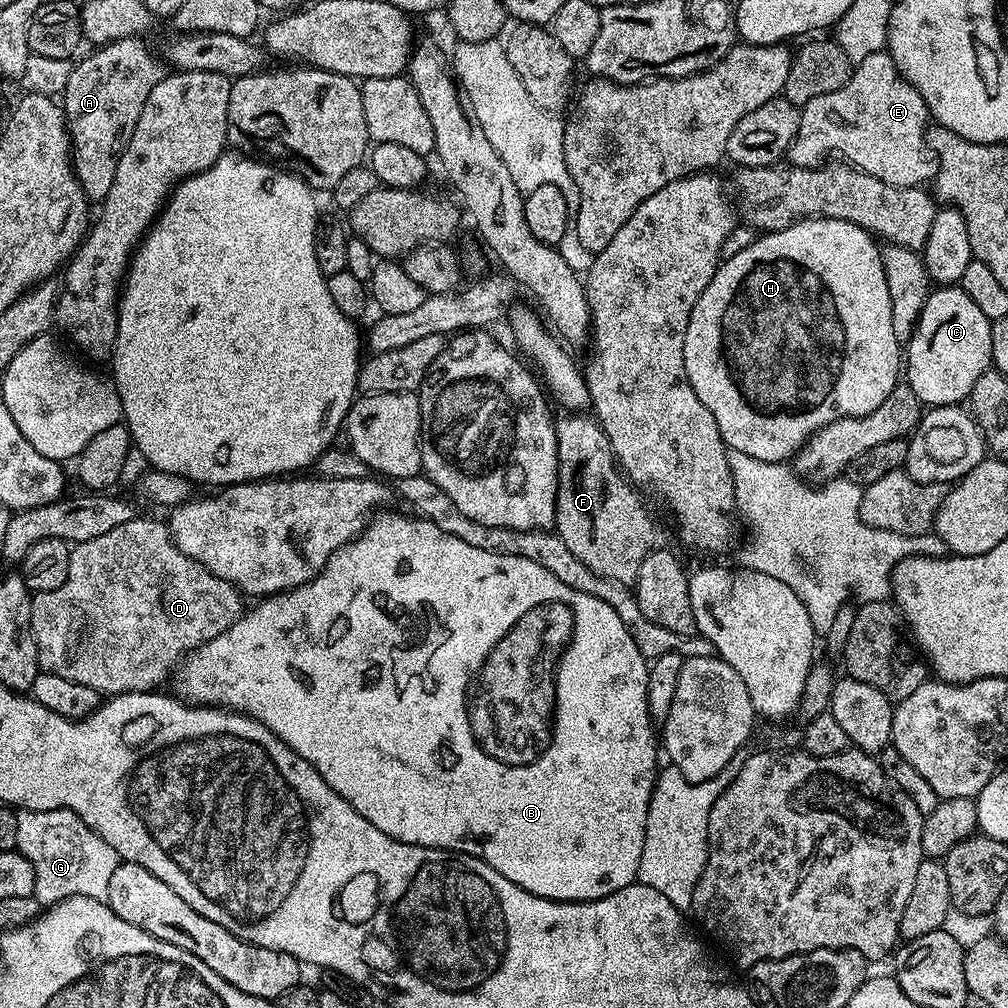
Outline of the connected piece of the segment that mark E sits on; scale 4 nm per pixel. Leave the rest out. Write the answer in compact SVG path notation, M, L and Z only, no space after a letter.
M879 51L857 63L852 76L841 88L830 90L830 94L822 94L819 98L810 98L810 102L803 104L798 134L788 148L786 160L793 168L815 168L829 157L843 158L861 172L882 178L882 182L911 188L924 186L936 175L937 158L926 142L929 123L928 107L922 94L918 94L918 90L914 90L914 86L910 86L907 78L900 74L887 51Z

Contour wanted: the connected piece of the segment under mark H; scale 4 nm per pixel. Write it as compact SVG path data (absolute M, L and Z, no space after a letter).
M814 216L796 220L777 232L757 235L753 244L734 254L734 258L724 260L716 269L714 278L706 290L702 290L690 314L690 322L686 326L684 361L694 394L698 394L702 406L714 414L714 422L718 422L718 430L731 451L750 454L750 458L771 464L788 462L814 433L822 430L822 426L838 418L865 416L886 402L890 390L896 388L902 376L902 346L898 338L894 338L894 322L890 322L890 290L886 290L886 270L882 266L881 251L877 237L862 226L830 216Z

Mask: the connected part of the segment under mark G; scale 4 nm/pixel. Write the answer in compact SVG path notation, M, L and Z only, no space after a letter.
M65 808L23 810L19 813L19 826L16 848L33 864L36 875L34 895L43 907L52 907L71 896L107 901L110 877L122 861L114 846L90 830L78 814Z

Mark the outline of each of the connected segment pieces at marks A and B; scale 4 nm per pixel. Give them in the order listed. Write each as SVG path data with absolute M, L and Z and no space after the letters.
M139 36L111 40L109 44L92 50L85 60L77 59L62 93L64 120L68 123L68 135L72 137L72 169L76 171L76 180L89 201L103 202L106 198L114 183L114 170L118 170L118 158L122 158L122 150L126 150L134 126L138 126L138 114L142 114L150 90L165 78L165 61L161 57L160 61L144 42Z
M390 510L377 511L358 535L353 536L347 544L343 544L338 550L334 550L334 554L330 554L324 569L313 580L297 588L291 588L288 592L276 592L273 596L263 597L259 602L253 603L256 605L253 608L251 605L231 626L222 630L222 634L218 634L218 638L214 638L202 646L198 646L195 651L189 652L175 669L174 681L176 680L177 688L175 691L185 701L197 706L241 712L244 716L265 724L274 734L278 734L278 738L282 738L282 742L286 742L286 746L290 746L290 750L294 750L294 754L306 758L306 762L310 762L310 766L314 766L314 770L318 770L318 774L322 774L322 778L326 778L326 786L330 786L330 790L342 794L342 798L346 798L346 802L350 802L350 806L354 806L354 810L358 810L358 814L362 814L362 818L366 818L366 822L370 822L370 826L378 826L378 830L382 830L382 834L390 834L390 838L401 840L407 844L417 844L427 848L442 848L449 852L464 852L468 856L478 856L494 870L498 870L498 874L502 874L502 878L514 882L514 886L522 886L522 890L547 900L585 904L591 900L606 898L606 894L614 894L626 886L637 883L640 875L640 863L642 862L642 842L646 838L646 814L650 810L650 798L656 785L656 773L658 771L658 763L656 764L658 728L648 709L646 678L648 677L649 661L644 659L638 646L634 646L634 638L630 634L630 630L626 630L622 618L618 618L618 614L614 614L614 609L611 606L606 606L606 602L602 602L582 590L573 590L572 587L566 586L566 582L554 578L554 574L550 574L550 570L546 570L546 566L538 566L538 562L530 562L530 558L490 554L490 550L478 550L478 546L470 546L470 542L462 542L462 538L458 538L454 534L446 534L446 530L434 526L432 520L419 514L403 516L400 512L390 513L388 511Z

